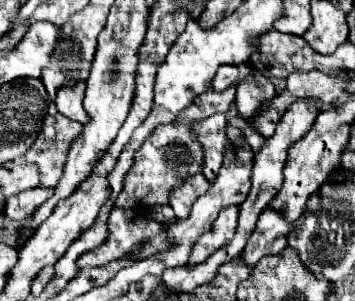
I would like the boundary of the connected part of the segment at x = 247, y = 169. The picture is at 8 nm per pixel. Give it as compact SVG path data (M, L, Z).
M226 126L226 152L224 152L224 162L222 162L222 168L218 172L218 178L212 182L210 190L194 202L192 212L190 212L188 218L176 220L174 224L168 226L168 242L172 242L172 248L164 250L164 252L158 252L158 254L152 254L148 258L142 258L142 260L134 262L128 268L122 268L118 272L118 278L122 278L124 282L136 282L136 280L140 280L146 274L160 276L162 270L166 270L166 268L184 266L188 262L188 258L190 258L190 250L192 250L196 238L200 238L200 234L204 234L204 230L208 230L208 226L212 226L216 214L220 210L232 206L232 204L240 206L246 200L246 196L250 192L252 160L254 160L254 152L248 146L248 142L244 140L244 134L238 128L234 128L234 126Z

